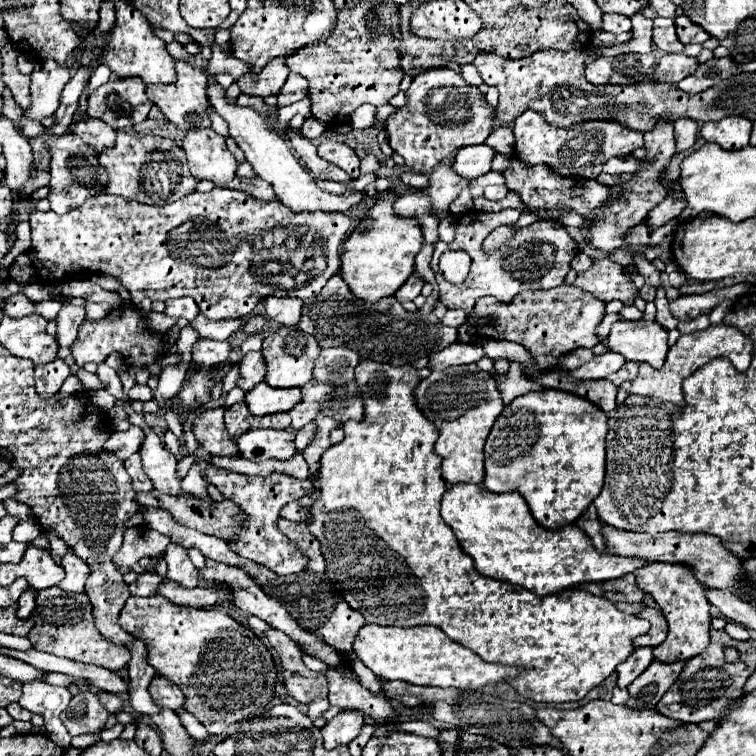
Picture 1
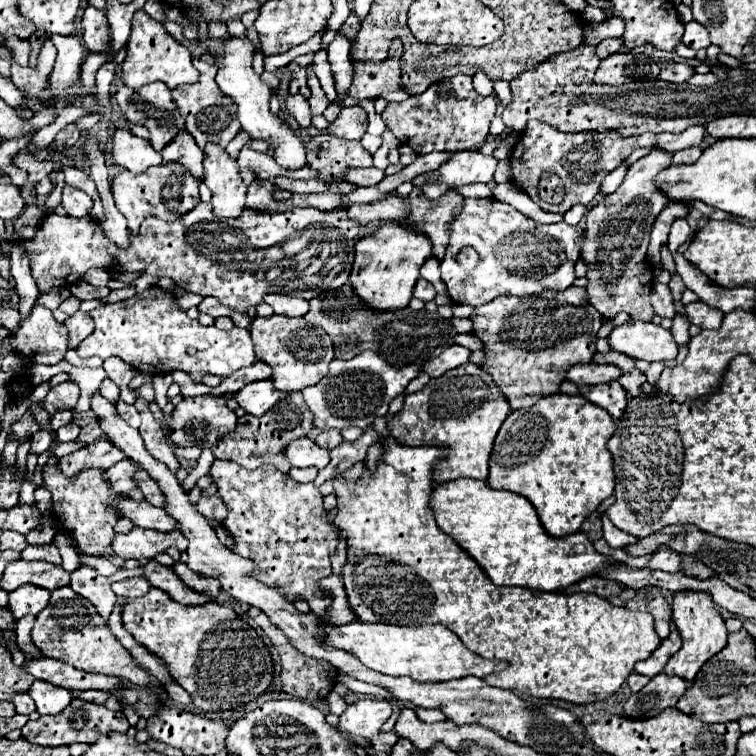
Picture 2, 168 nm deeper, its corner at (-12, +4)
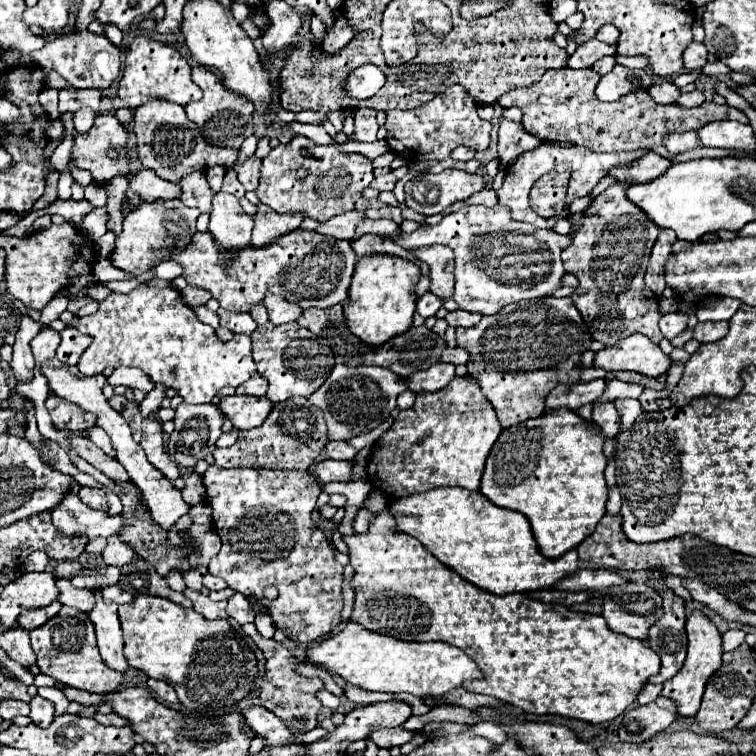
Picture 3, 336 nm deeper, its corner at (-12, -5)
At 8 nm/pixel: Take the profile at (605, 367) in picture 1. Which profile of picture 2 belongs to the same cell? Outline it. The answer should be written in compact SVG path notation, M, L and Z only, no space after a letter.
M574 364L568 372L566 372L566 380L574 382L576 386L584 386L584 384L604 384L604 382L612 382L618 380L618 376L622 376L622 370L610 364Z

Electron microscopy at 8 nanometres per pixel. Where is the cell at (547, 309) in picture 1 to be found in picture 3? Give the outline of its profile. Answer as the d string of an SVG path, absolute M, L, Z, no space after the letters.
M538 297L536 301L520 301L516 305L504 307L492 317L482 317L474 327L456 329L458 347L470 353L468 375L478 379L482 393L494 405L498 419L504 429L518 425L530 417L540 417L546 411L544 399L558 383L576 383L582 373L582 353L590 347L592 335L570 297Z

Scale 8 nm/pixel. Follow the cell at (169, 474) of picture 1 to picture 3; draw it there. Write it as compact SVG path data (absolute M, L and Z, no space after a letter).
M148 417L142 421L142 439L140 439L140 445L146 451L148 461L158 471L162 471L170 481L174 481L174 479L180 477L180 471L178 471L176 461L172 461L168 457L166 449L164 449L164 437L162 437L160 421L148 419Z

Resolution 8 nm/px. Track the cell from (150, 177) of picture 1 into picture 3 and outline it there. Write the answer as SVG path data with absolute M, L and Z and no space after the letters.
M158 199L158 201L140 201L132 209L124 211L124 229L116 237L116 249L112 253L112 265L134 275L142 275L160 261L168 259L168 247L184 247L188 239L196 233L196 219L200 211L182 205L180 199Z

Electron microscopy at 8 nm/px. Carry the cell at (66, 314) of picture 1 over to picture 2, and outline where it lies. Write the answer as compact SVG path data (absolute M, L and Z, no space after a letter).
M76 312L74 316L66 318L64 326L68 328L68 348L76 348L84 338L94 332L94 322L86 312Z

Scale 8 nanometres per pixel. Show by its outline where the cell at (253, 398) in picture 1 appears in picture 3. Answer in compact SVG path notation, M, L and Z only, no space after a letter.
M232 395L224 397L218 407L228 419L232 419L236 429L254 429L260 427L262 421L268 417L272 403L268 403L268 397Z

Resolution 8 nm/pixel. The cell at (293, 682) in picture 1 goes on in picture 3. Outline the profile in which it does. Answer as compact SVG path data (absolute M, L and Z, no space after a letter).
M246 623L242 625L244 633L248 637L254 639L254 643L258 645L258 649L264 651L264 657L266 657L266 677L264 677L264 683L260 687L260 701L262 701L262 707L266 707L268 711L276 713L278 717L282 719L304 719L308 727L316 727L316 715L320 713L322 709L322 703L318 701L316 693L320 689L324 689L324 681L320 677L304 677L296 671L298 667L298 657L294 657L282 643L274 641L274 639L264 639L256 625L254 623Z

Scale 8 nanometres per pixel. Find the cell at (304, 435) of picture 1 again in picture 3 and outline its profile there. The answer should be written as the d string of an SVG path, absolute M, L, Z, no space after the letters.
M330 441L324 449L326 457L328 459L346 459L346 461L352 461L354 455L356 455L356 449L346 443L346 441Z

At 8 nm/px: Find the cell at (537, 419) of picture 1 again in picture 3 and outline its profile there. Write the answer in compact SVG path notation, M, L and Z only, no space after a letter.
M546 411L536 419L528 419L500 433L498 441L494 443L488 455L480 493L486 495L498 507L524 513L532 525L540 553L550 559L556 559L566 551L574 549L580 541L584 541L594 531L594 525L606 513L608 487L604 481L604 469L608 465L608 459L604 455L604 443L606 437L600 431L600 427L592 421L582 419L576 411Z

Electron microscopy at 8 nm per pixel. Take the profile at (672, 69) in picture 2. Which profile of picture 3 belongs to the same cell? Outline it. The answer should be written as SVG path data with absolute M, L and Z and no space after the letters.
M660 81L654 83L648 93L656 103L672 103L680 97L680 87L676 87L672 81Z

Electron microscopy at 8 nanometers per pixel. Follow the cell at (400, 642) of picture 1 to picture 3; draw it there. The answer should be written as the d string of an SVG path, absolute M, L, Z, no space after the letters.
M348 621L346 627L332 637L316 641L306 649L306 659L310 663L326 665L332 673L344 677L348 683L368 689L368 691L384 691L384 693L412 693L418 697L426 695L446 695L452 689L462 687L468 679L482 679L484 673L478 665L462 653L458 647L442 643L442 641L400 641L394 637L386 637L380 633L372 633L354 621Z

